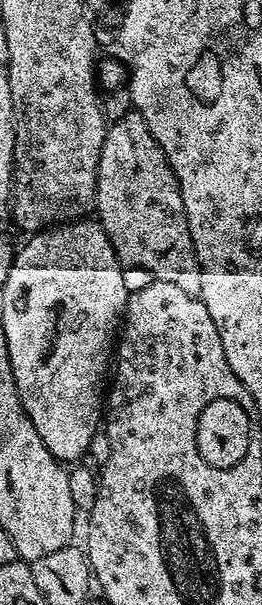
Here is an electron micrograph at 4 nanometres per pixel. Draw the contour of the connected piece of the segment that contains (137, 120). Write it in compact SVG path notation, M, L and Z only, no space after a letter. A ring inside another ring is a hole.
M135 108L105 129L94 214L125 267L145 270L155 281L175 284L182 292L200 295L202 272L182 204L180 182L166 160L166 152L162 152L146 120Z

